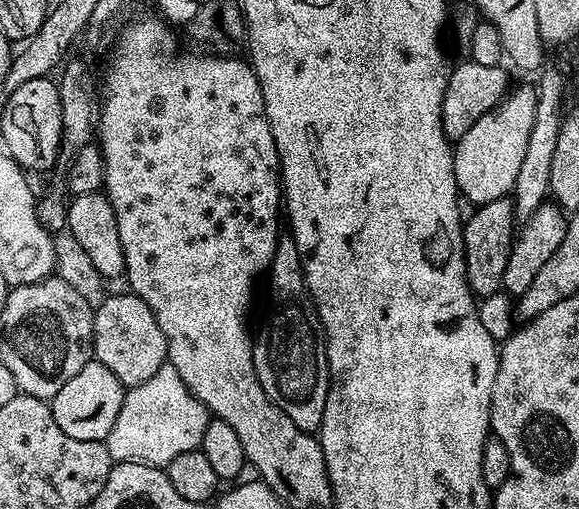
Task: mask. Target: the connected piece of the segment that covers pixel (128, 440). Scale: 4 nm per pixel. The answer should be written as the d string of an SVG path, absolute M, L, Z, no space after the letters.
M165 364L146 383L125 392L122 411L106 442L113 462L141 461L144 465L167 467L178 455L200 448L210 420L207 407L182 383L174 366Z

